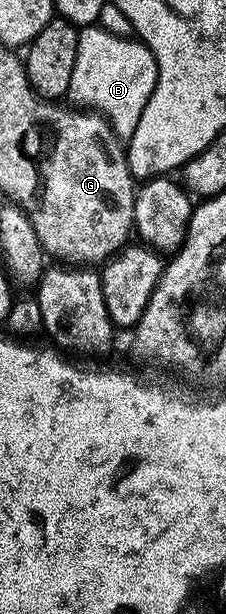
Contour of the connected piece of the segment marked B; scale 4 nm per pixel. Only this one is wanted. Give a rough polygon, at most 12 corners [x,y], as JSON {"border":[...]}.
{"border":[[82,27],[66,97],[128,142],[158,87],[145,43]]}

